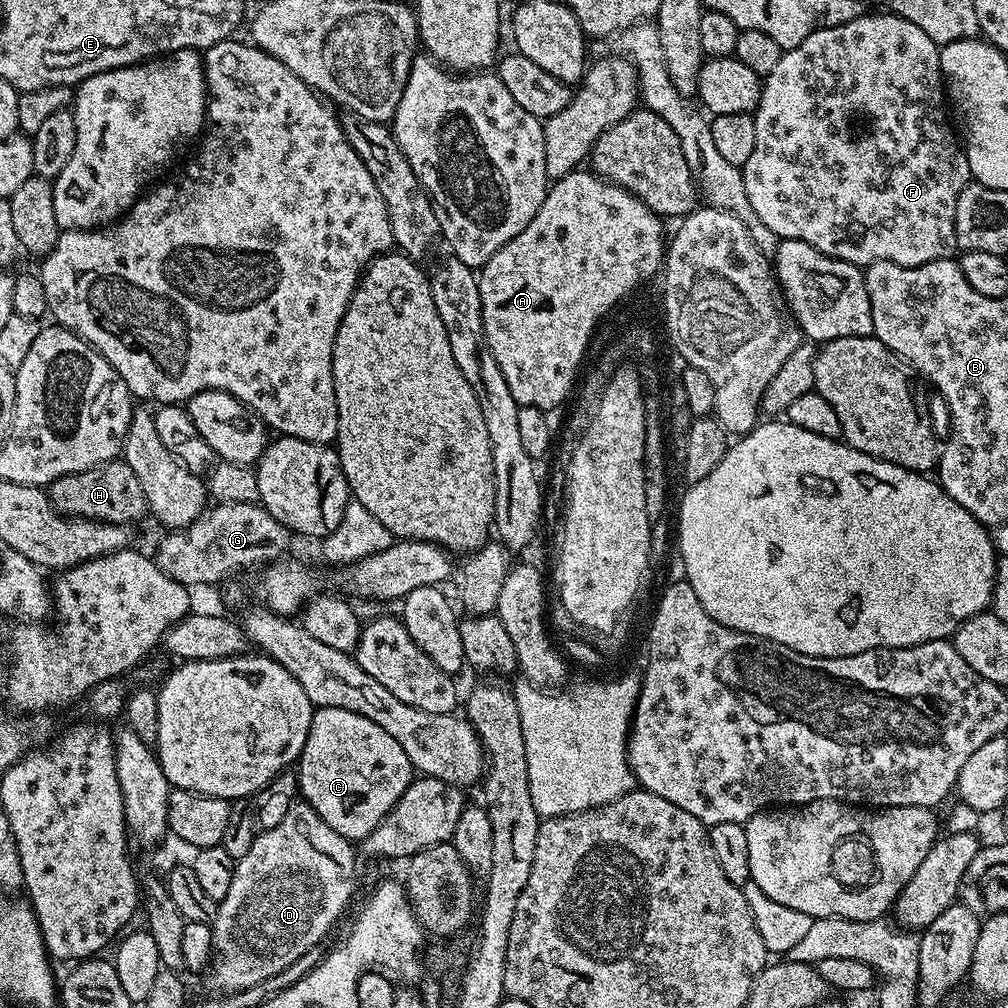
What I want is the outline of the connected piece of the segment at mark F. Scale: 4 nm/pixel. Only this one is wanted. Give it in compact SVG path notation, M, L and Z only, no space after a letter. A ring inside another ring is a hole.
M865 14L842 26L819 28L798 46L781 51L778 66L762 80L760 104L754 113L758 138L754 142L754 154L750 154L750 162L744 164L742 171L754 214L758 214L780 240L801 240L822 254L857 266L885 260L913 268L957 255L954 214L958 210L958 194L962 194L972 175L961 141L957 133L956 136L952 133L952 124L948 121L950 108L946 103L944 77L940 74L940 48L921 28L914 26L914 22L895 14L880 15L884 16Z

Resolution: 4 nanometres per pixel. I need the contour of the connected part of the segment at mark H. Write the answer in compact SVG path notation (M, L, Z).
M117 458L95 468L66 474L47 485L46 491L48 500L61 516L81 516L84 520L132 526L148 512L148 503L132 492L132 484L134 482L124 482L124 461Z

